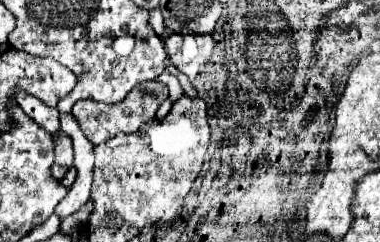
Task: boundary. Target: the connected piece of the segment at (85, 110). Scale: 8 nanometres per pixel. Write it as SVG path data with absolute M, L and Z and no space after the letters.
M150 81L150 83L140 83L138 87L134 87L134 91L130 91L130 95L126 95L126 99L122 103L104 105L104 103L98 103L94 99L78 101L72 107L72 115L78 121L82 133L94 145L100 145L108 139L112 139L116 133L136 133L146 121L154 119L158 107L166 101L166 97L168 97L168 87L158 83L158 81Z

